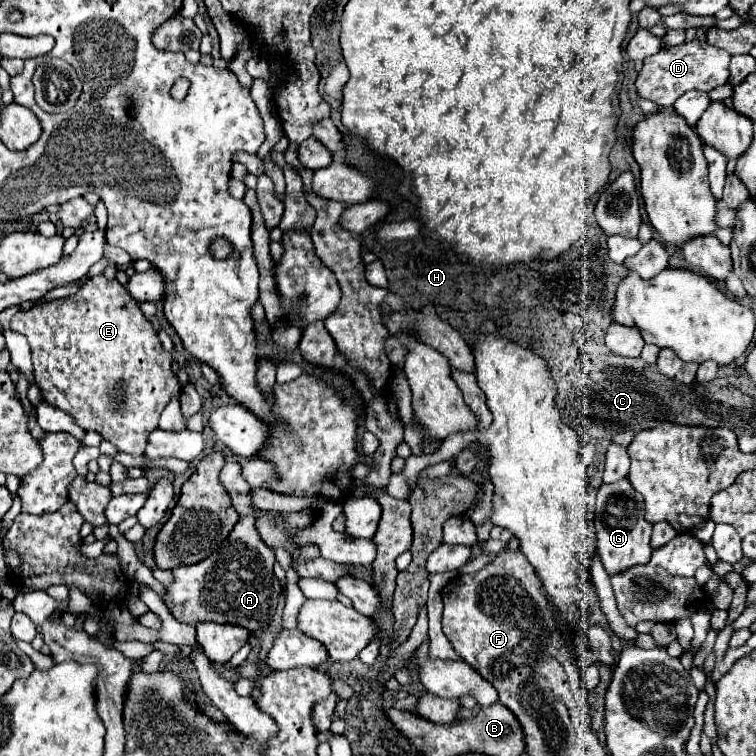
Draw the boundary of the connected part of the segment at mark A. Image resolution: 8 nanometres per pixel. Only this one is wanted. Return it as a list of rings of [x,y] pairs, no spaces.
[[[241,517],[229,539],[215,553],[195,565],[173,569],[175,583],[167,587],[165,605],[175,619],[189,625],[195,625],[195,621],[233,623],[249,631],[267,627],[267,621],[277,609],[281,585],[273,573],[275,553],[259,537],[253,523],[253,517]]]

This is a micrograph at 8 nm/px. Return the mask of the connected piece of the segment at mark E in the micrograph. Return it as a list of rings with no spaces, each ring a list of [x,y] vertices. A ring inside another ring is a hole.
[[[95,275],[87,285],[83,285],[75,295],[69,295],[69,297],[63,297],[63,299],[55,299],[55,301],[49,301],[49,303],[41,303],[41,305],[35,305],[33,309],[29,311],[19,311],[13,319],[11,319],[11,329],[25,335],[29,345],[31,345],[31,357],[33,357],[33,367],[35,367],[35,383],[37,387],[41,389],[41,395],[43,395],[43,401],[47,405],[53,405],[65,413],[69,413],[75,423],[89,431],[99,431],[103,435],[103,439],[109,439],[119,451],[123,453],[129,453],[129,455],[143,455],[145,451],[145,441],[149,437],[151,431],[157,429],[157,421],[159,421],[159,415],[161,411],[167,407],[167,403],[173,399],[173,397],[181,397],[181,383],[171,367],[171,353],[167,353],[157,337],[157,331],[153,329],[153,325],[145,319],[145,315],[141,313],[139,309],[139,303],[135,299],[131,299],[131,295],[127,293],[127,289],[119,283],[119,281],[107,281],[103,275]]]

